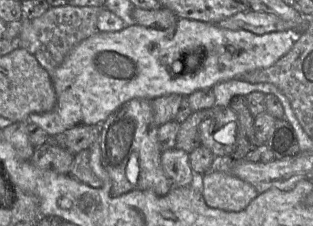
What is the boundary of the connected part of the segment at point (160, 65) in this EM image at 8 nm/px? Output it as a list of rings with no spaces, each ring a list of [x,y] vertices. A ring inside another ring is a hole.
[[[178,19],[165,30],[156,30],[140,25],[126,26],[117,32],[97,32],[75,46],[51,77],[56,93],[54,108],[45,113],[34,113],[28,118],[50,136],[55,136],[77,125],[102,125],[108,116],[125,102],[134,98],[154,100],[160,96],[179,94],[188,97],[193,92],[241,77],[250,71],[274,65],[293,47],[297,32],[272,32],[256,35],[245,30],[229,30],[213,23]],[[188,54],[201,54],[199,67],[186,74],[174,74],[172,63],[183,62]]]

